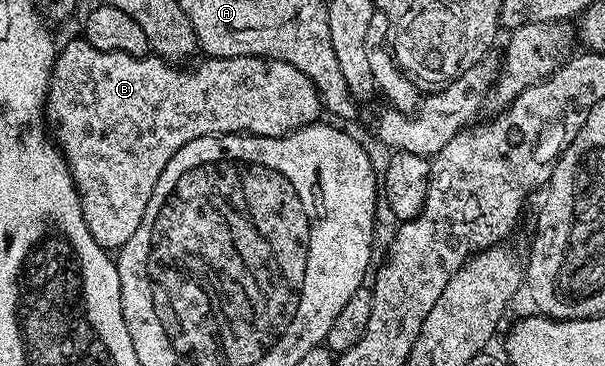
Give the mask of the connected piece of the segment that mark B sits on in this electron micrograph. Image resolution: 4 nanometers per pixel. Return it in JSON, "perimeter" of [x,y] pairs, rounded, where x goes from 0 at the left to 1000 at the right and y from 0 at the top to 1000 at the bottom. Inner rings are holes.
{"perimeter":[[[140,104],[116,109],[109,123],[101,123],[99,139],[89,161],[89,197],[83,205],[83,249],[76,254],[73,287],[73,317],[86,352],[88,380],[98,404],[102,407],[104,426],[109,429],[111,448],[116,451],[116,470],[122,478],[122,503],[129,511],[129,538],[136,555],[136,582],[145,607],[145,628],[152,628],[155,656],[177,683],[193,683],[225,639],[225,626],[231,617],[231,596],[238,596],[238,574],[245,574],[245,541],[251,541],[251,519],[271,475],[271,454],[311,388],[324,377],[339,372],[379,372],[382,366],[412,366],[415,372],[474,372],[478,361],[488,361],[491,350],[504,350],[506,342],[521,336],[527,325],[526,311],[532,306],[531,273],[526,262],[522,235],[489,180],[483,180],[468,164],[441,164],[436,153],[385,153],[383,158],[336,161],[336,175],[329,186],[321,186],[316,197],[301,180],[276,175],[273,164],[263,164],[260,153],[213,153],[197,142],[167,142],[159,137]]]}

